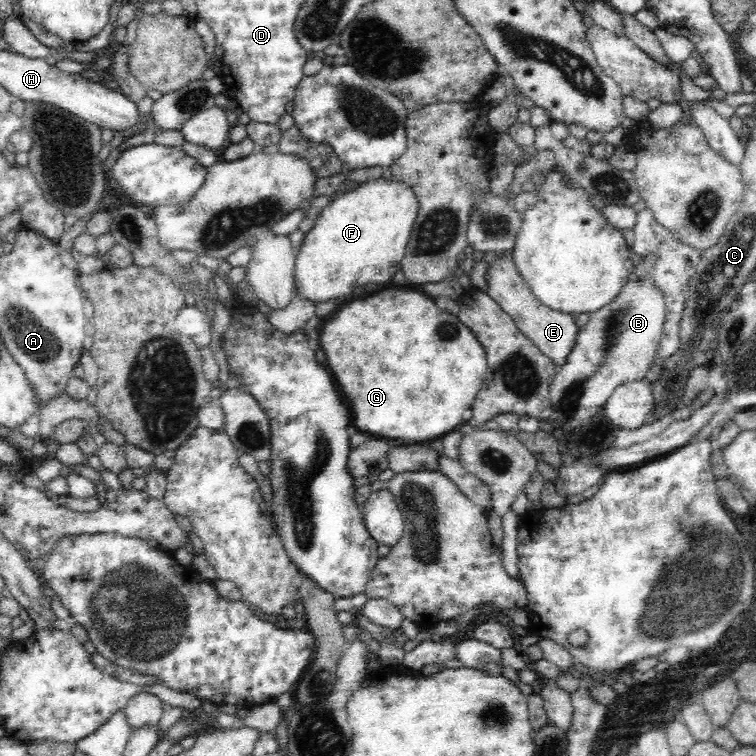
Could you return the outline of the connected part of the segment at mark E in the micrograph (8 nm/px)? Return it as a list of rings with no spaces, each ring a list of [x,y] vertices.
[[[511,254],[497,256],[488,267],[487,293],[495,299],[506,314],[511,315],[518,329],[526,335],[546,356],[550,357],[558,367],[566,364],[568,354],[575,348],[579,327],[574,323],[572,314],[552,310],[541,303],[533,294],[519,274]]]

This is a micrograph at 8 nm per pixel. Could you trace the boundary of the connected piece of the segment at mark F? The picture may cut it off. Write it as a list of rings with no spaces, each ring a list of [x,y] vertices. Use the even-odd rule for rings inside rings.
[[[390,175],[360,183],[356,188],[347,187],[333,196],[323,214],[318,216],[310,232],[296,250],[294,262],[295,290],[298,297],[308,299],[314,304],[323,300],[336,299],[340,304],[352,300],[354,289],[359,286],[391,284],[395,276],[396,265],[401,262],[410,240],[412,226],[419,214],[419,197],[410,183],[395,179]]]

